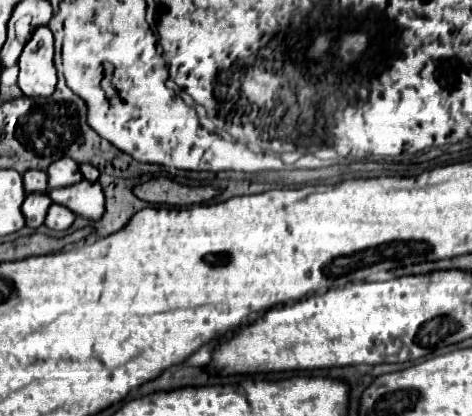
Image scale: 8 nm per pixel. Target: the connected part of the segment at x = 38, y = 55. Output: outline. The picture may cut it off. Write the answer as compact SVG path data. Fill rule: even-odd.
M37 27L19 57L17 85L27 97L51 97L57 85L53 65L53 35L49 27Z

